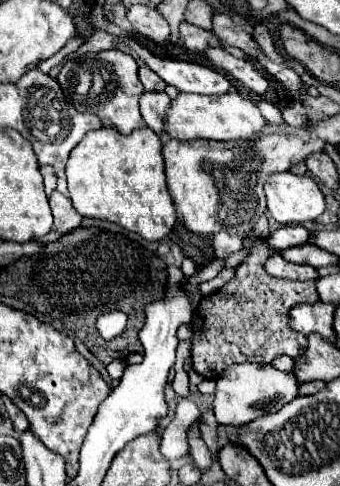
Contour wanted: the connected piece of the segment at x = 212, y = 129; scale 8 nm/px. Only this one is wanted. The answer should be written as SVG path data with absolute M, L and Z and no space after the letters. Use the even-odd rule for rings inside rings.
M179 93L173 101L169 111L163 117L165 133L179 141L191 139L213 139L213 141L237 141L237 139L251 139L255 133L263 131L267 121L259 113L257 105L245 99L239 93L223 93L223 95L191 95Z

